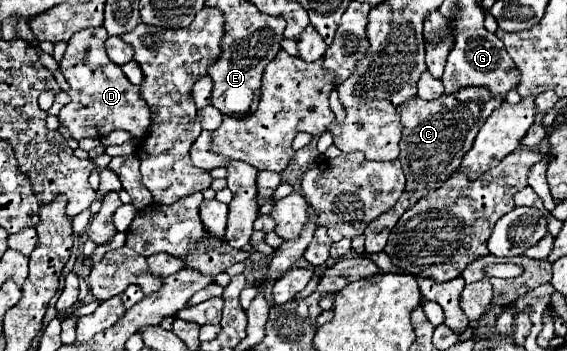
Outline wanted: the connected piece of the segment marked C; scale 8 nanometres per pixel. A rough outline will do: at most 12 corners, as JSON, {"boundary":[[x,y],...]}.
{"boundary":[[467,87],[399,105],[403,197],[365,229],[383,251],[403,211],[455,173],[503,101]]}

